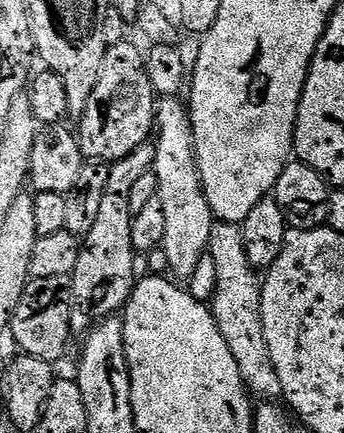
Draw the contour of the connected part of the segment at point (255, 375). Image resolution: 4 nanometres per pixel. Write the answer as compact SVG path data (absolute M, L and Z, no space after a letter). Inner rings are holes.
M214 222L207 254L215 257L217 278L211 310L219 325L219 333L223 333L223 341L227 341L227 349L231 349L231 357L235 357L235 365L239 365L239 373L245 386L258 400L259 398L261 401L280 400L277 398L282 398L283 384L279 381L279 373L275 373L275 361L271 361L271 349L267 349L267 337L263 333L261 316L263 279L258 268L253 267L247 257L244 230L236 223Z

